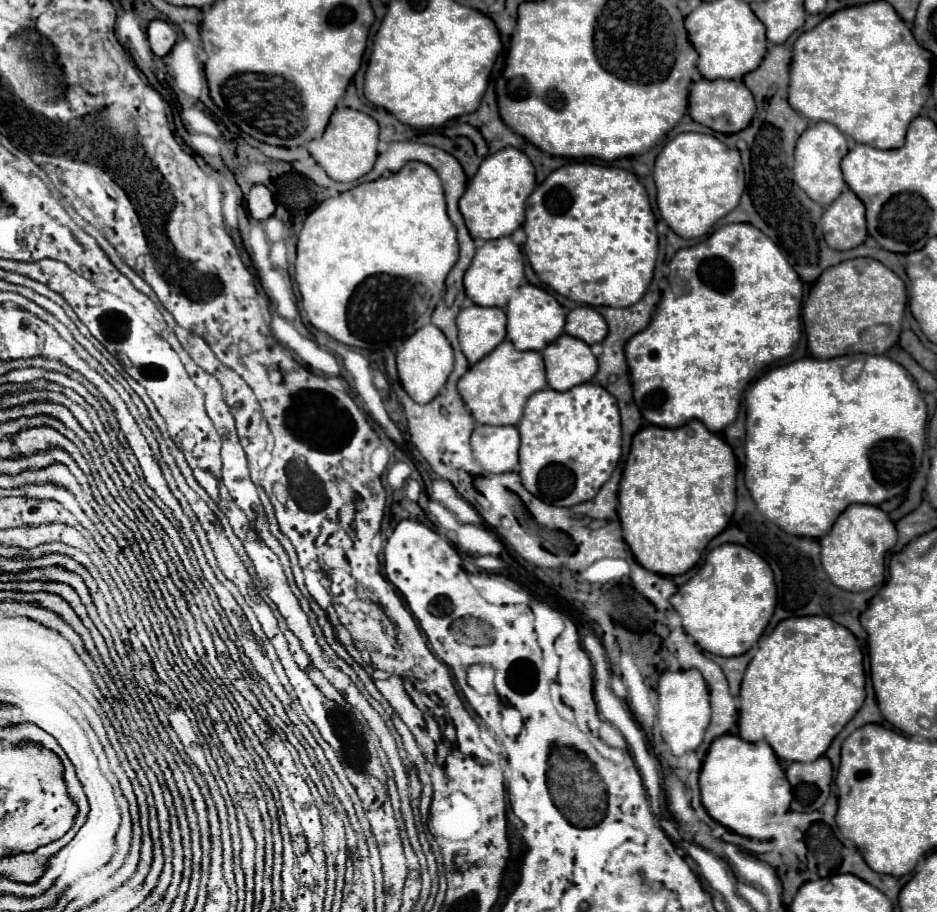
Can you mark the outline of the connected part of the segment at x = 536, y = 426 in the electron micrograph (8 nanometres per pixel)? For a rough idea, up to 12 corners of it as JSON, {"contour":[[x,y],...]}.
{"contour":[[602,385],[536,391],[518,423],[522,485],[592,499],[622,449]]}

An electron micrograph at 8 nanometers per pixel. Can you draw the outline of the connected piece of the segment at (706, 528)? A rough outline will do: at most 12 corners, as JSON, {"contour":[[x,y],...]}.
{"contour":[[698,419],[632,437],[622,537],[682,575],[734,513],[730,445]]}

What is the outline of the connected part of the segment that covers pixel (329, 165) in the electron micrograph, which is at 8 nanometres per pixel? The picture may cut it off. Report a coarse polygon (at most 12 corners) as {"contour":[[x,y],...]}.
{"contour":[[340,107],[306,143],[334,181],[356,181],[378,157],[378,123]]}

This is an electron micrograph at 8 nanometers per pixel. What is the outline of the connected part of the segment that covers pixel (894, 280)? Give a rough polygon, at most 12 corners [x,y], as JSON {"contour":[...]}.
{"contour":[[880,261],[830,267],[802,309],[810,355],[884,355],[904,281]]}

